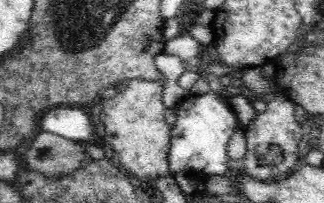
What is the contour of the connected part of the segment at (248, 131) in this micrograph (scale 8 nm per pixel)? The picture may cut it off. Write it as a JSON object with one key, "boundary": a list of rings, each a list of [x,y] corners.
{"boundary":[[[281,94],[267,99],[266,110],[257,116],[244,128],[247,141],[247,153],[241,164],[245,171],[258,181],[270,181],[279,173],[286,173],[296,165],[298,145],[302,137],[302,128],[294,118],[293,102]]]}

